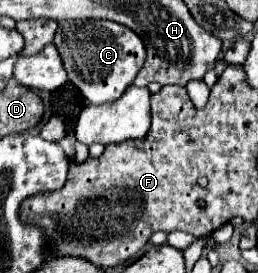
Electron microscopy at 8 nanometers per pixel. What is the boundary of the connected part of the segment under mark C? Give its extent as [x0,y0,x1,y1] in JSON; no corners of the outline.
[54,20,146,104]

